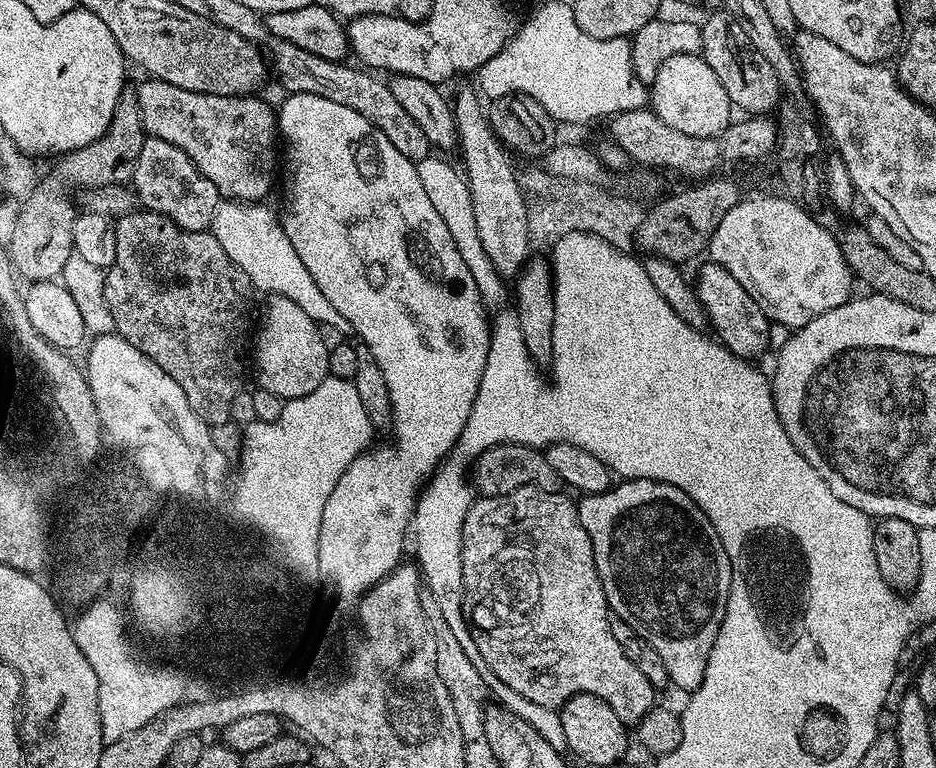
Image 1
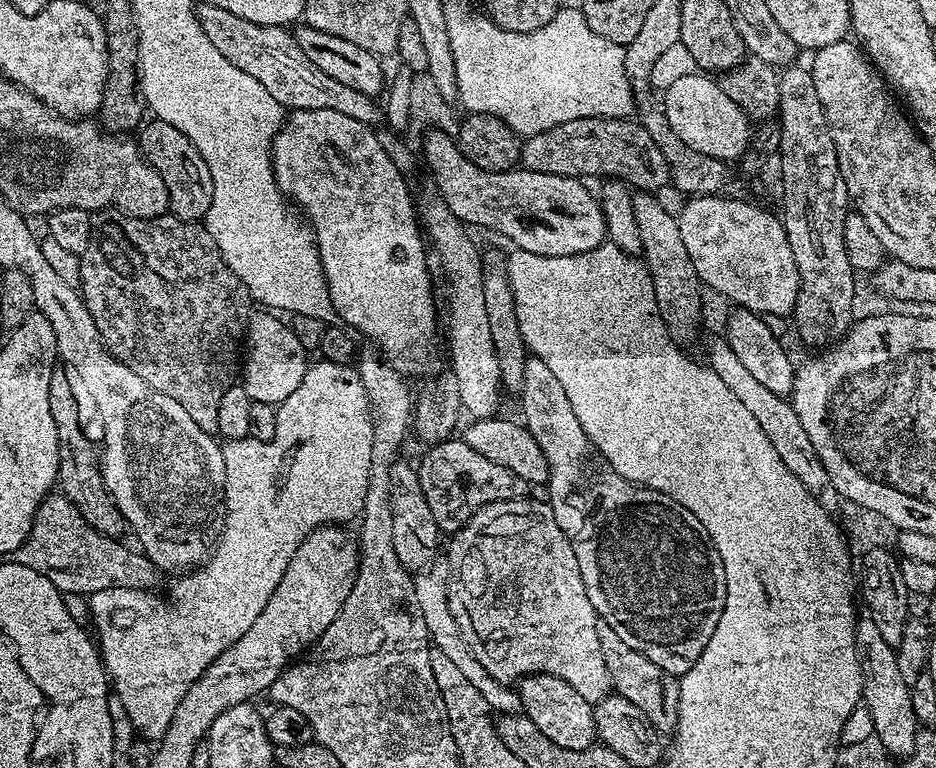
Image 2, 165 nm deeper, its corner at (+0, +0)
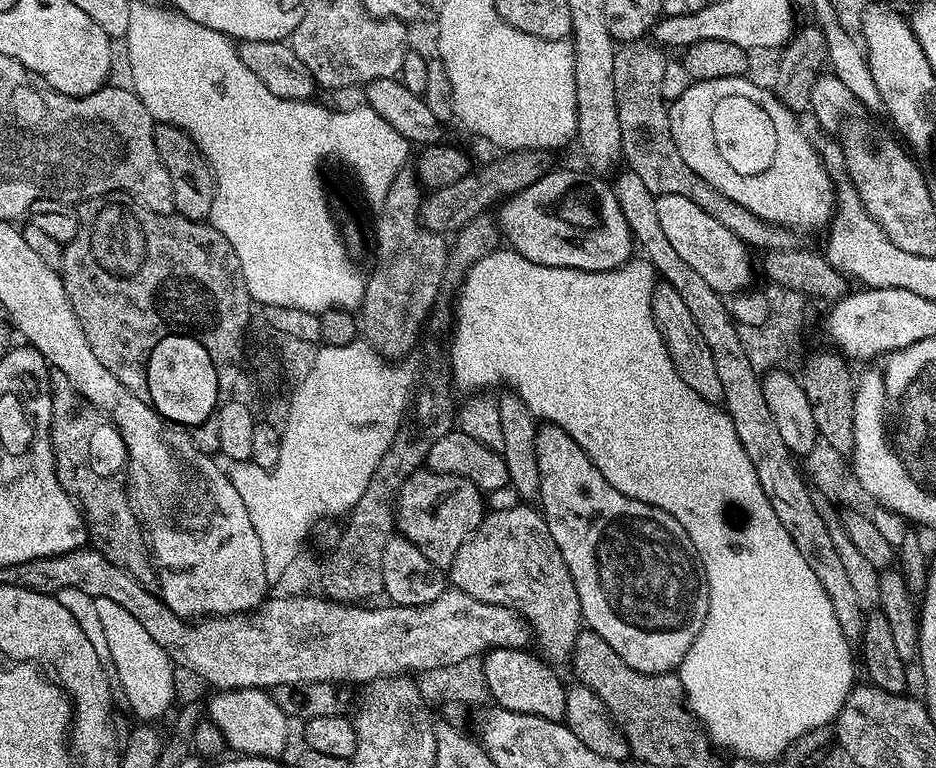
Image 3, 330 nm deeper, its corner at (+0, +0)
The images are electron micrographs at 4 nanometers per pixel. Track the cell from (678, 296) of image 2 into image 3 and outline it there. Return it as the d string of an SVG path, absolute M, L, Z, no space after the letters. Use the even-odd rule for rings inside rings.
M662 282L655 286L651 298L651 316L678 378L686 384L688 389L694 390L699 397L702 397L709 404L721 403L724 398L722 382L719 381L718 373L715 372L710 346L707 346L702 332L695 325L682 296L669 284Z

